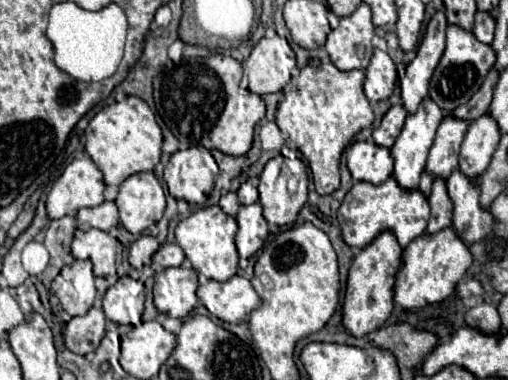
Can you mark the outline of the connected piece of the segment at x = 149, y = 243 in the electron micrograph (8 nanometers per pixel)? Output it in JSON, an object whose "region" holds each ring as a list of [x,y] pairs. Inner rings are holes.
{"region":[[[142,234],[136,242],[132,242],[128,260],[130,260],[130,264],[132,264],[136,270],[142,270],[144,266],[150,266],[150,258],[152,258],[152,254],[154,254],[158,248],[160,248],[160,244],[158,244],[158,240],[156,240],[154,236]]]}

